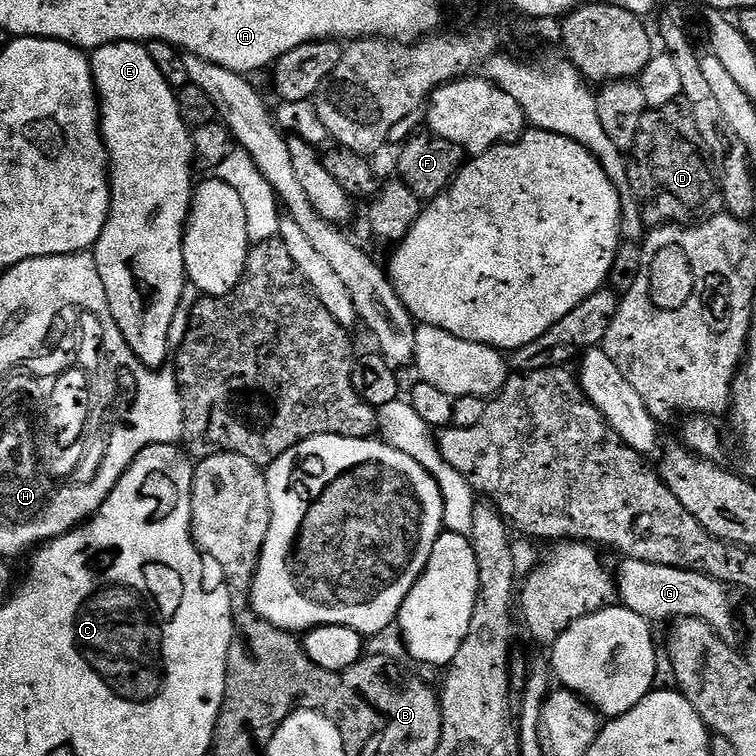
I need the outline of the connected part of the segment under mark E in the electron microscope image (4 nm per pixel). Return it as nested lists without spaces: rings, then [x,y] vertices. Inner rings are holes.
[[[123,40],[107,44],[95,49],[91,53],[90,63],[92,65],[92,81],[96,84],[96,95],[100,106],[100,137],[104,139],[104,146],[108,149],[108,167],[110,169],[110,187],[112,189],[112,208],[108,212],[108,221],[98,238],[94,255],[96,258],[96,273],[102,278],[102,286],[106,286],[106,298],[110,306],[110,312],[118,330],[122,330],[122,338],[134,350],[134,354],[143,362],[147,368],[160,370],[169,363],[170,341],[172,338],[172,323],[174,322],[175,311],[178,310],[179,299],[182,298],[182,290],[186,281],[184,275],[184,225],[188,222],[188,211],[192,208],[192,193],[194,191],[194,151],[193,133],[188,124],[182,118],[178,110],[176,92],[162,78],[158,66],[154,66],[154,58],[150,58],[147,47],[143,43],[134,40]]]

